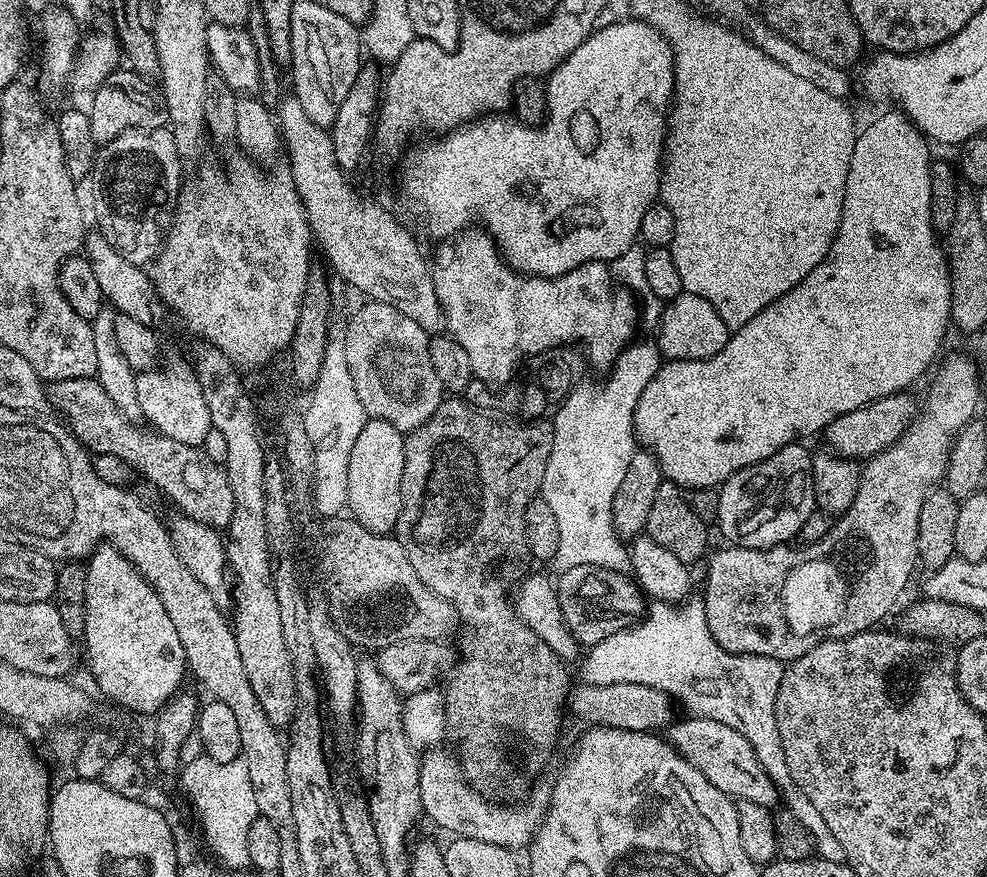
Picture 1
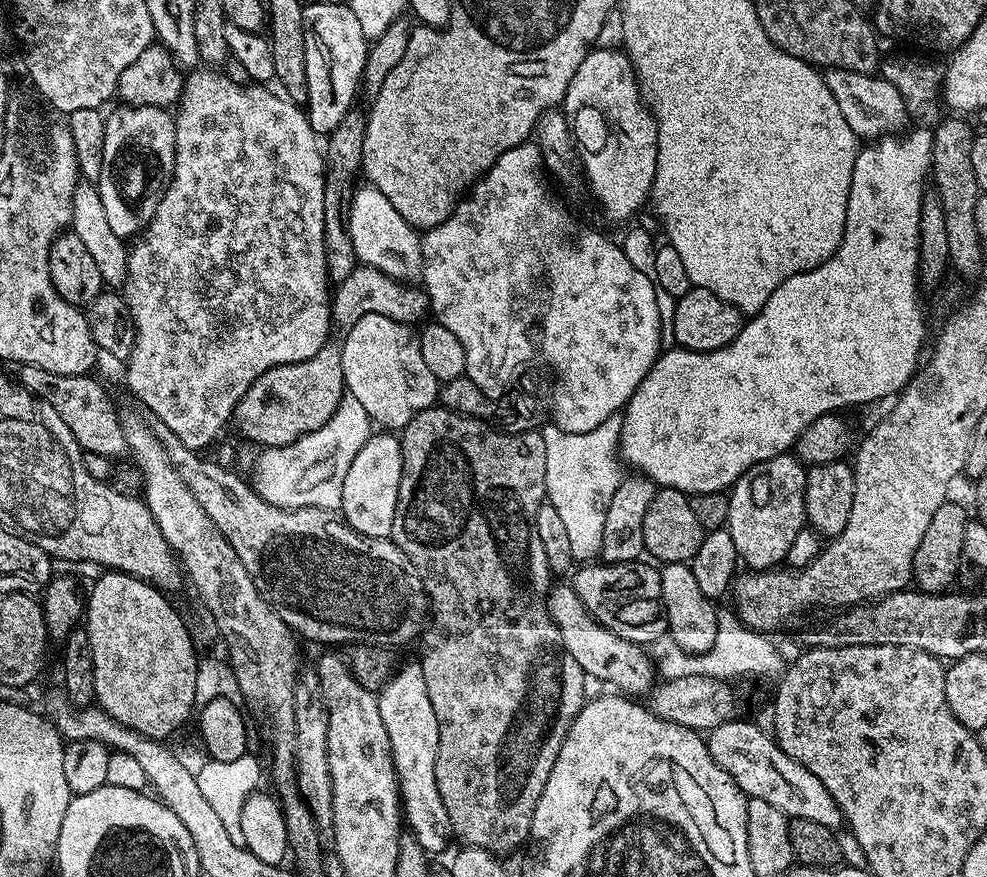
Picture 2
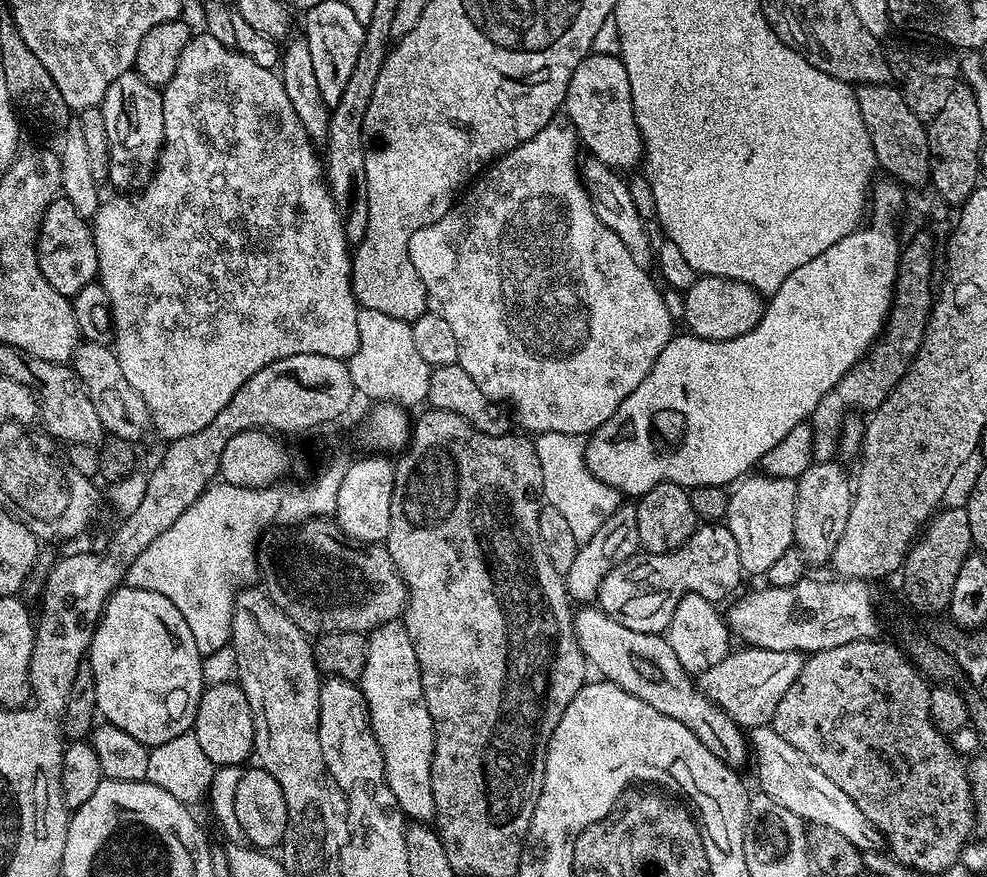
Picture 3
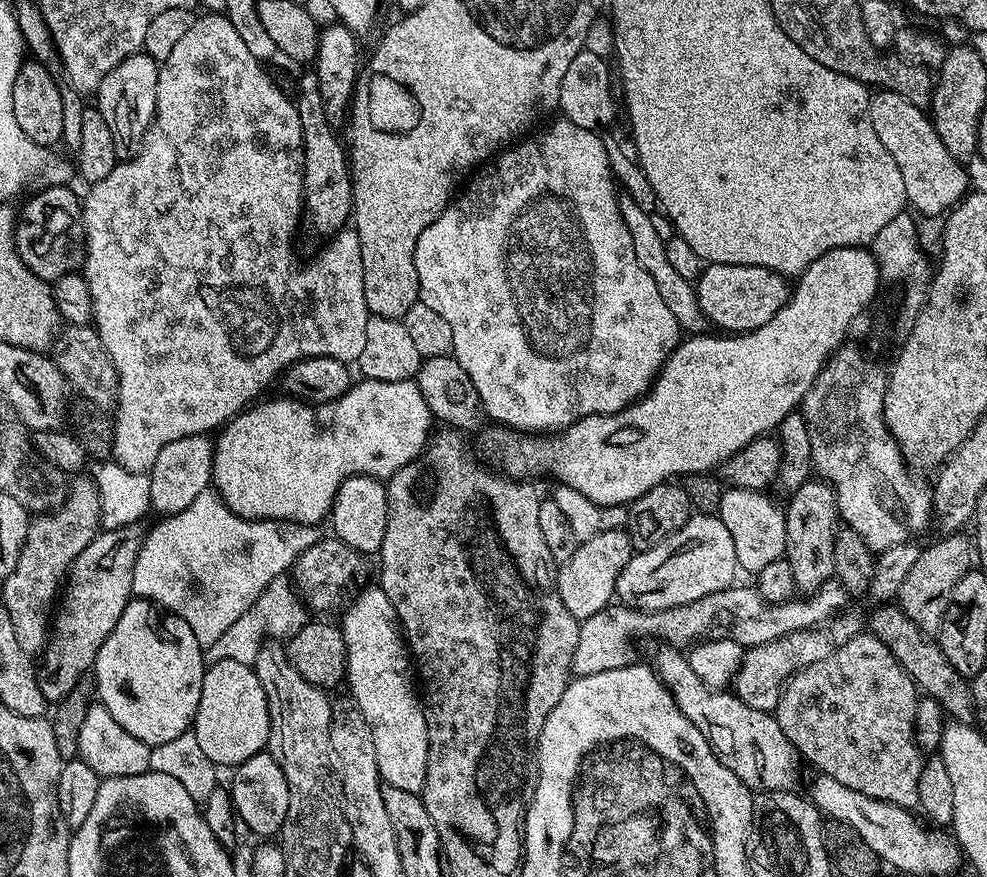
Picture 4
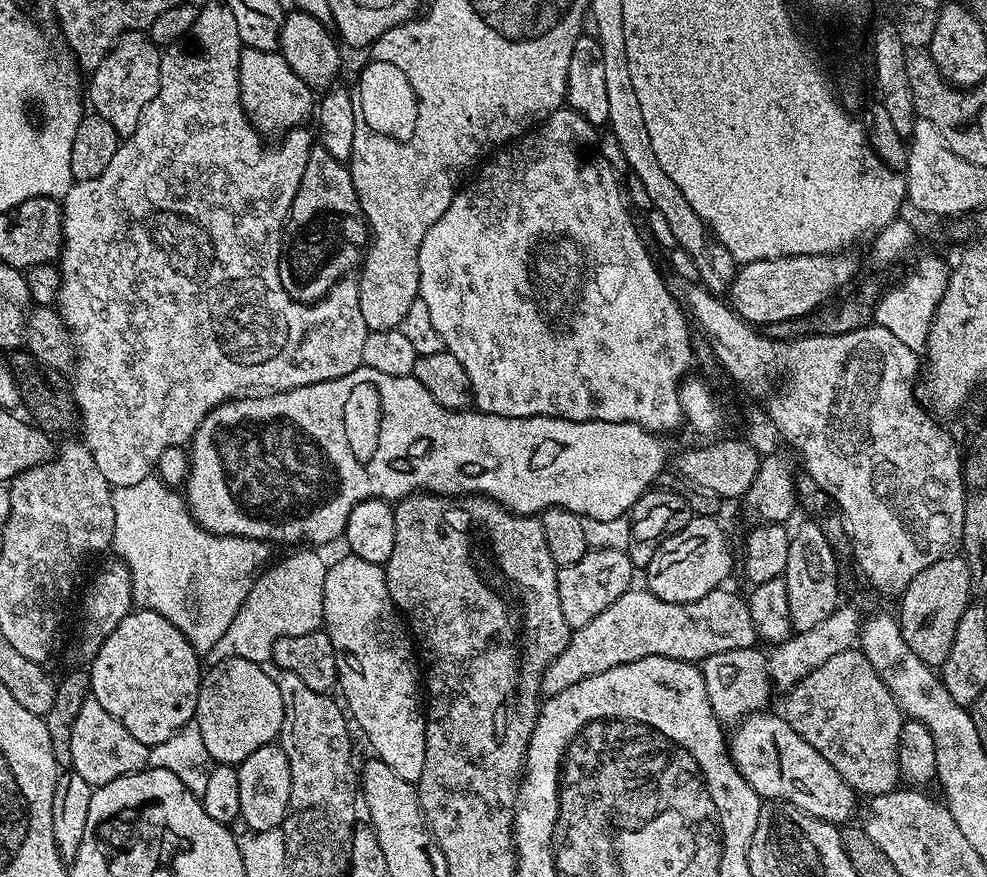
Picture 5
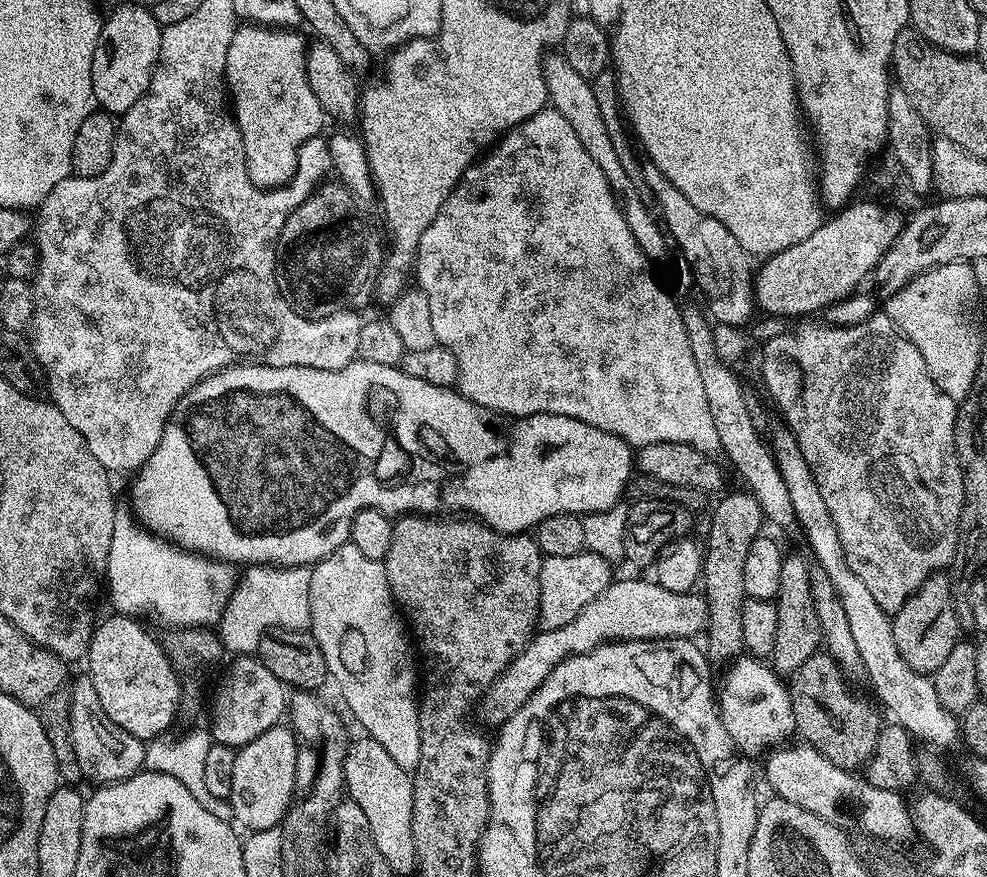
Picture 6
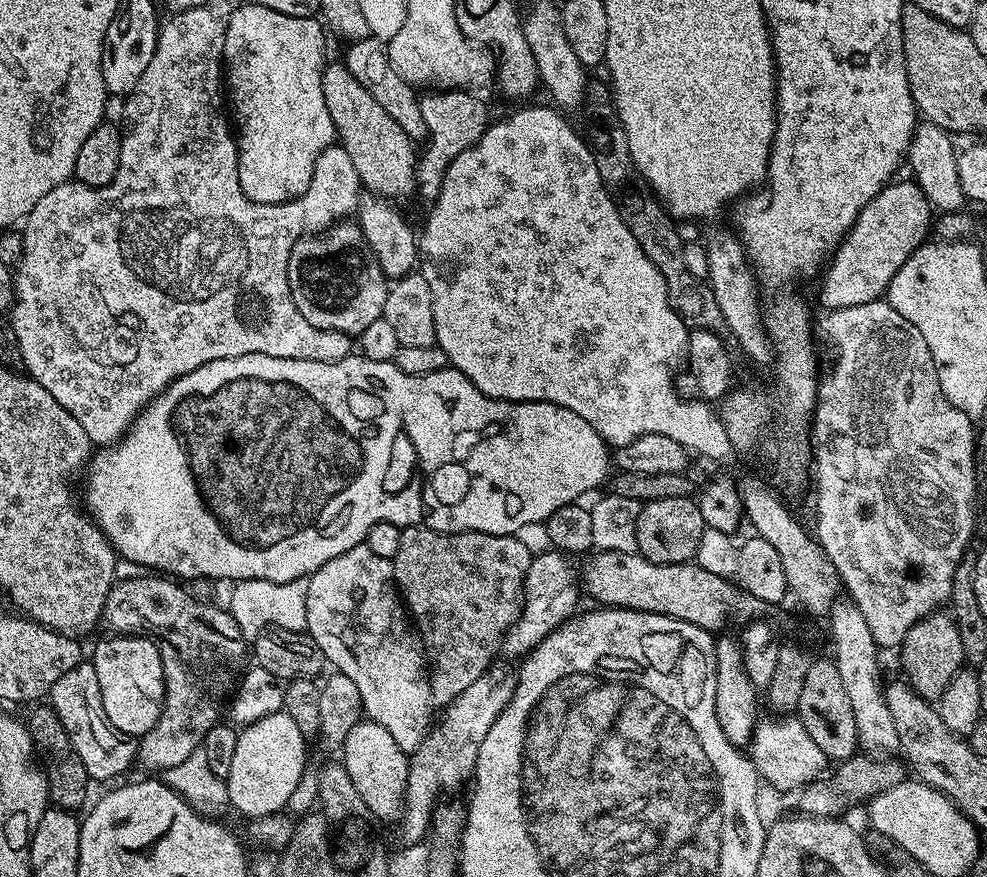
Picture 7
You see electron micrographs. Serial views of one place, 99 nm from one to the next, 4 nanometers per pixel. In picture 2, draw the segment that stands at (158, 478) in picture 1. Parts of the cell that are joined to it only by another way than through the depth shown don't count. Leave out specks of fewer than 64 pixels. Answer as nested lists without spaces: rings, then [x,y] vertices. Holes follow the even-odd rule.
[[[29,364],[23,365],[19,372],[19,383],[32,395],[40,397],[50,406],[54,406],[54,410],[58,410],[58,418],[62,418],[62,422],[70,426],[70,434],[74,434],[84,452],[102,454],[109,458],[120,458],[127,453],[128,447],[120,425],[120,416],[112,409],[112,404],[108,401],[103,386],[95,380],[95,375],[50,374],[50,370],[42,370]]]

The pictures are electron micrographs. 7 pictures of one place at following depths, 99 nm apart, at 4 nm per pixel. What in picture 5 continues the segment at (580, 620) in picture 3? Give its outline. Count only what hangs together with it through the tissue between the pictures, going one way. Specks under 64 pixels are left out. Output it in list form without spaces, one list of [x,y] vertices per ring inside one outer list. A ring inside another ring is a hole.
[[[768,710],[753,712],[751,716],[744,717],[735,725],[736,733],[733,736],[731,733],[730,755],[742,778],[746,778],[750,787],[765,801],[784,800],[787,804],[798,806],[803,812],[809,812],[811,816],[824,820],[827,824],[847,825],[851,821],[848,819],[851,818],[852,811],[856,808],[857,793],[842,778],[842,774],[838,774],[838,770],[834,770],[834,766],[830,766],[830,762],[826,762],[826,758],[822,758],[822,754],[818,754],[818,750],[814,750],[810,742],[806,742],[806,738],[799,736],[788,725],[783,715],[771,716],[770,713]]]

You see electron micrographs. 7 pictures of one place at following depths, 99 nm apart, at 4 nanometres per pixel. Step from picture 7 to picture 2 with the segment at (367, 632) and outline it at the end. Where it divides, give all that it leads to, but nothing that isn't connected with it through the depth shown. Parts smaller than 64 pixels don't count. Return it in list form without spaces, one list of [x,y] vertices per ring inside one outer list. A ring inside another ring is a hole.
[[[418,662],[404,664],[395,672],[384,687],[380,689],[376,701],[378,714],[382,714],[382,726],[386,726],[386,734],[392,751],[392,761],[396,767],[396,783],[402,801],[402,816],[410,827],[411,835],[424,848],[425,852],[435,854],[448,843],[453,843],[450,814],[446,814],[446,806],[442,806],[442,794],[438,794],[438,782],[434,778],[434,758],[438,754],[438,718],[434,718],[434,706],[430,706],[430,694],[426,694],[426,678],[422,678],[422,666]]]

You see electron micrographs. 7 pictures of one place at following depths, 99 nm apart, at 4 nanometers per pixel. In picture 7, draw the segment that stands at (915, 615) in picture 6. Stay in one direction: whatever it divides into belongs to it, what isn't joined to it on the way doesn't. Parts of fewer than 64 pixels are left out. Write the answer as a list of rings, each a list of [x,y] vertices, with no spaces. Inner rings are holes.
[[[937,610],[919,620],[906,634],[898,649],[903,675],[922,699],[929,702],[939,700],[942,690],[950,686],[950,678],[960,671],[965,663],[962,638],[958,638],[958,626],[947,611]]]

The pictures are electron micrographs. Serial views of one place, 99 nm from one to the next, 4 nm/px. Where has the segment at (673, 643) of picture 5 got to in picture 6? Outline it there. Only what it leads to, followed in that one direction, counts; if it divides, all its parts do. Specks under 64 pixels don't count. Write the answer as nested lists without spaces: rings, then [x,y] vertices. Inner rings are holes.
[[[620,578],[613,579],[606,590],[602,590],[602,594],[598,594],[598,598],[594,598],[594,602],[590,602],[590,606],[586,606],[586,610],[582,610],[582,614],[578,614],[578,618],[574,618],[574,622],[566,622],[566,626],[558,626],[557,628],[546,628],[537,631],[532,639],[528,641],[527,647],[523,649],[514,659],[508,664],[508,669],[503,672],[497,680],[493,682],[488,691],[484,694],[478,712],[480,716],[493,726],[499,726],[507,722],[511,716],[516,713],[522,705],[530,699],[532,692],[538,686],[542,686],[542,682],[554,670],[554,666],[558,666],[563,660],[567,660],[569,656],[581,656],[583,652],[592,652],[594,649],[600,647],[605,642],[619,642],[622,640],[647,640],[649,642],[663,642],[665,640],[686,640],[689,638],[696,638],[707,629],[708,626],[708,601],[703,595],[689,594],[686,592],[667,592],[663,586],[657,584],[655,579],[648,578],[648,580],[620,580]]]

